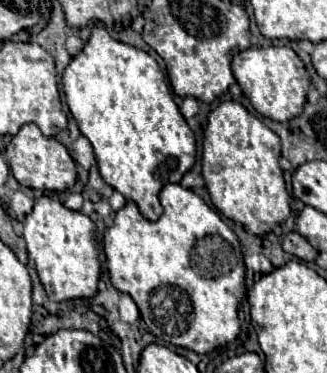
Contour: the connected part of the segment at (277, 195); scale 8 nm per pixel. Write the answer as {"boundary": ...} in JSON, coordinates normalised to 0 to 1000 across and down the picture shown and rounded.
{"boundary":[[[682,273],[645,295],[615,432],[645,542],[688,584],[743,601],[743,611],[780,633],[823,627],[890,576],[887,520],[878,520],[865,461],[853,450],[853,413],[853,365],[737,279]]]}

